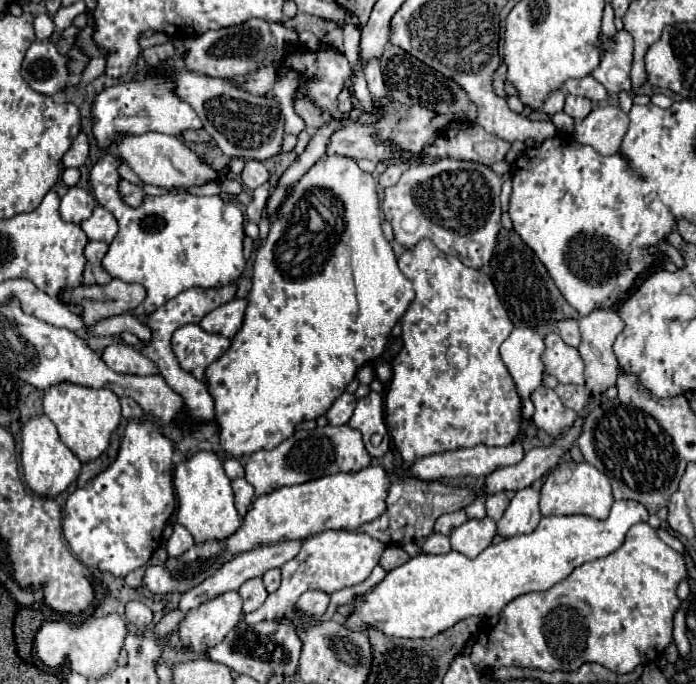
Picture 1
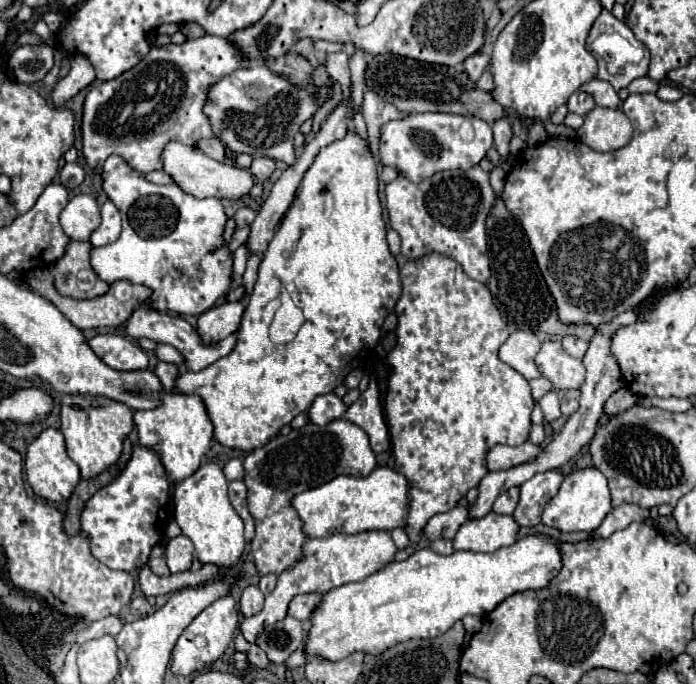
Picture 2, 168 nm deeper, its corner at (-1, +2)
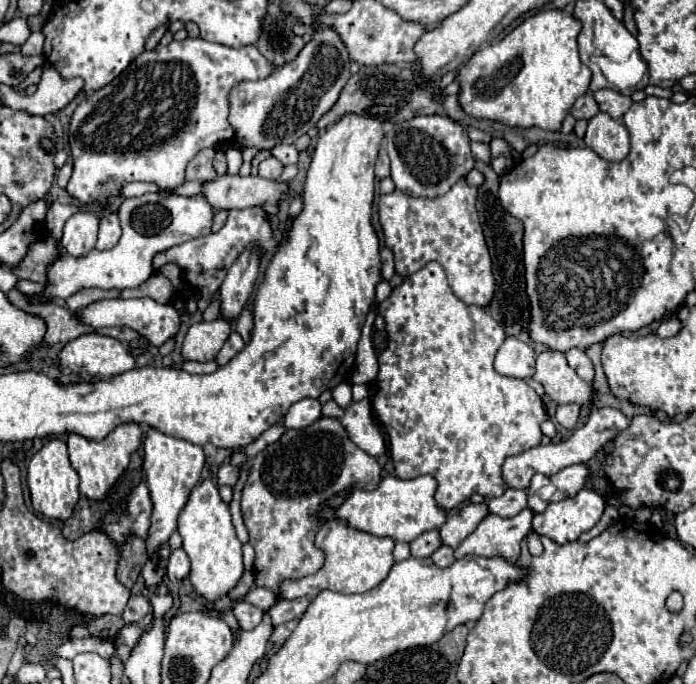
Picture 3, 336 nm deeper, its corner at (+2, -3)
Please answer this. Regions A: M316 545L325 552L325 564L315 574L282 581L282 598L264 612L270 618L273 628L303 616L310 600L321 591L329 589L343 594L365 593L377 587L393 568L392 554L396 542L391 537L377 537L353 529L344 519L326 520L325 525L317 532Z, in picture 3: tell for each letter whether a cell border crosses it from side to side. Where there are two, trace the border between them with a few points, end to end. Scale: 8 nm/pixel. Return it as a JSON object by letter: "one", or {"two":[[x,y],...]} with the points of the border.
{"A":{"two":[[282,598],[306,597],[309,600]]}}

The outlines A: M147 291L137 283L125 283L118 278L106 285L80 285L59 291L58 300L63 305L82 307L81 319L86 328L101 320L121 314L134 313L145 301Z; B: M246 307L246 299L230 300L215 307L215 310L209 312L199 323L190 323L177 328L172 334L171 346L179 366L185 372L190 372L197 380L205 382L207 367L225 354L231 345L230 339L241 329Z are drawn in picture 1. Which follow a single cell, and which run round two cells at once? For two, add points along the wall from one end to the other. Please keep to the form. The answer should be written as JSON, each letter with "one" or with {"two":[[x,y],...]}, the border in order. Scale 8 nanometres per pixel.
{"A":"one","B":{"two":[[198,323],[209,333],[218,333],[230,338]]}}

